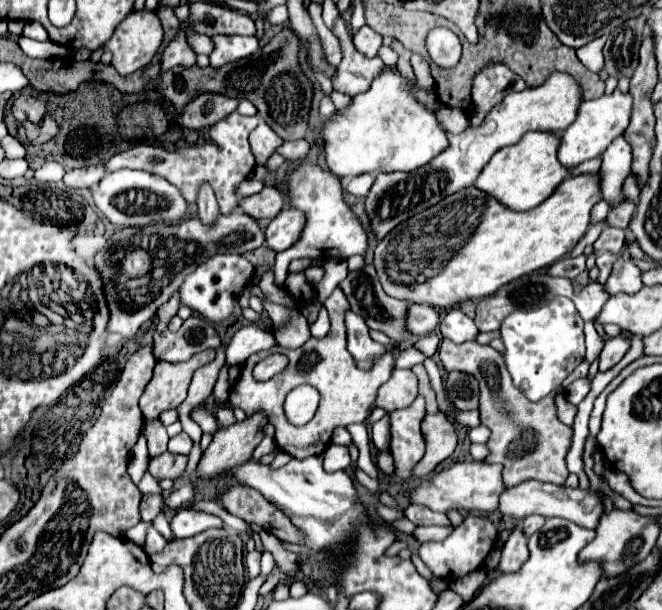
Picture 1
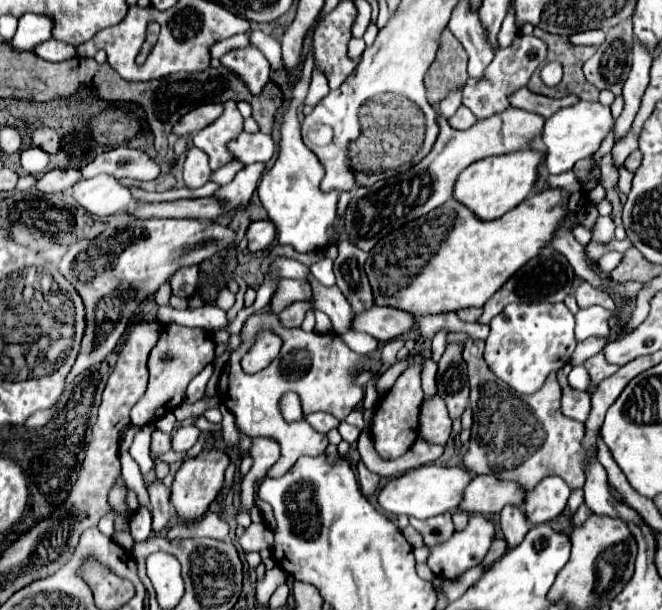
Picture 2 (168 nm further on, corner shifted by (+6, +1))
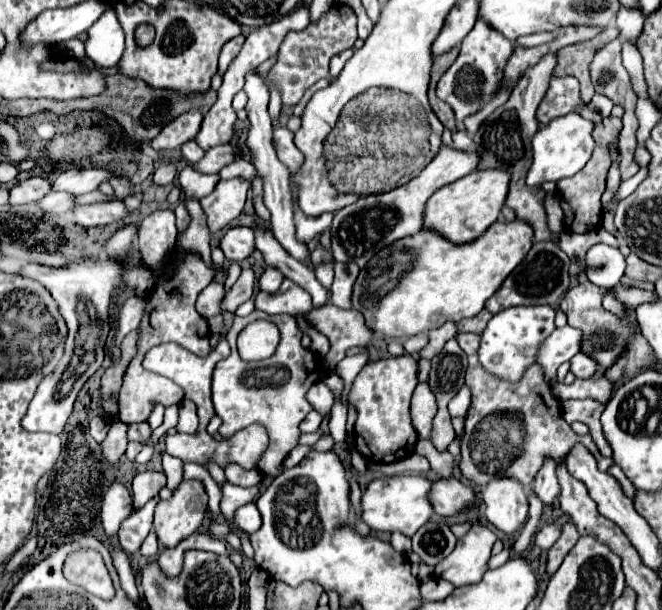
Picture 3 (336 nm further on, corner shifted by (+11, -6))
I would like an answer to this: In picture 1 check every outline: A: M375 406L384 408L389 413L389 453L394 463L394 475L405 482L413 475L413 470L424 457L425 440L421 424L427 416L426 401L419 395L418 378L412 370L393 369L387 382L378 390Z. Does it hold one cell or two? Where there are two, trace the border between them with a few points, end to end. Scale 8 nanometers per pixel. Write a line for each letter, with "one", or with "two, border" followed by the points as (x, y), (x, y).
A: two, border (418, 394), (410, 405), (388, 412)

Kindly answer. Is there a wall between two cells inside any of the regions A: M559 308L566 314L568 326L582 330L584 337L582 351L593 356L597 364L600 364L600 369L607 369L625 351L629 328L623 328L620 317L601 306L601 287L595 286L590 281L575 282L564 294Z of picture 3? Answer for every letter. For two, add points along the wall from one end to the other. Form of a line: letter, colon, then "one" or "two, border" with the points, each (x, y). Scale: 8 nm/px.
A: one

